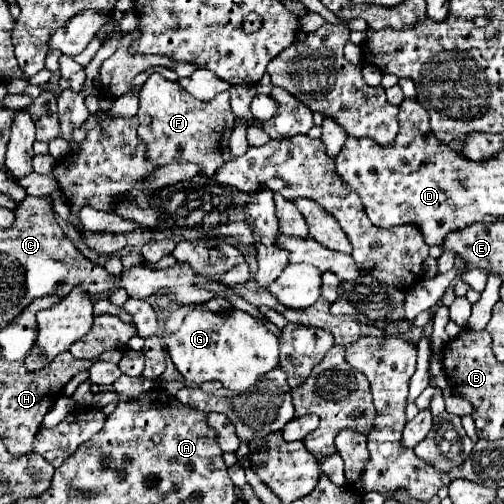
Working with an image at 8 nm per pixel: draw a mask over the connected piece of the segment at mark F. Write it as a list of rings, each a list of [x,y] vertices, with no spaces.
[[[152,73],[146,83],[142,85],[140,93],[138,93],[138,101],[140,101],[140,109],[138,109],[138,139],[142,139],[142,143],[146,145],[146,159],[150,159],[150,163],[156,163],[156,167],[174,163],[174,161],[190,161],[196,163],[200,167],[200,177],[214,181],[214,175],[218,171],[218,167],[222,167],[224,163],[232,161],[232,153],[228,147],[228,139],[232,135],[234,129],[234,115],[230,111],[230,93],[218,93],[214,99],[210,101],[198,101],[194,97],[190,97],[176,81],[168,81],[158,73]]]

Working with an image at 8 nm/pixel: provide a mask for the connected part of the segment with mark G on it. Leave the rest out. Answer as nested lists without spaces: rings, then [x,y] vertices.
[[[194,309],[184,317],[182,327],[174,335],[162,331],[160,337],[170,353],[172,363],[190,383],[216,379],[228,389],[246,389],[260,375],[268,373],[280,363],[278,337],[270,333],[256,317],[238,309],[222,313]]]

